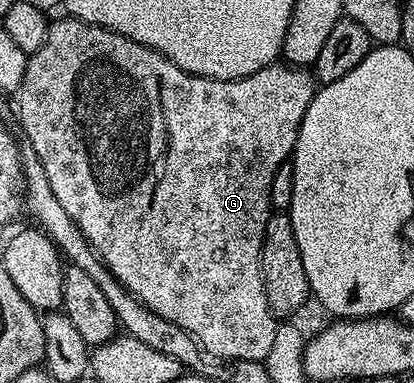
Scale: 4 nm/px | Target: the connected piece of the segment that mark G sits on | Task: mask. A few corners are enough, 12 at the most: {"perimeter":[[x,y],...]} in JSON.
{"perimeter":[[62,18],[19,127],[120,285],[266,360],[317,90]]}

